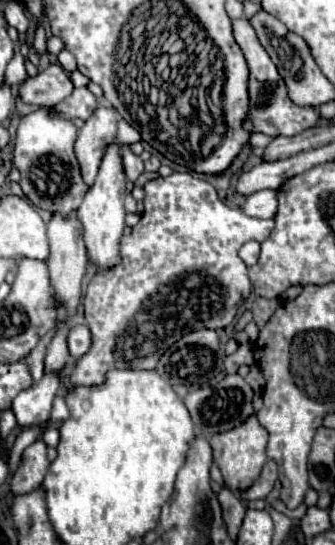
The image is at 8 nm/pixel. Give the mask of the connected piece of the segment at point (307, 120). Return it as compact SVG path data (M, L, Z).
M246 18L232 20L232 28L234 28L234 40L240 46L240 50L244 52L248 68L250 68L250 78L248 78L250 120L244 122L244 128L250 132L262 132L268 136L296 136L298 132L304 132L306 128L310 128L318 120L318 114L314 112L314 108L306 110L306 108L294 106L286 98L286 86L284 86L274 62L270 60L270 56L262 48L250 20L246 20Z

